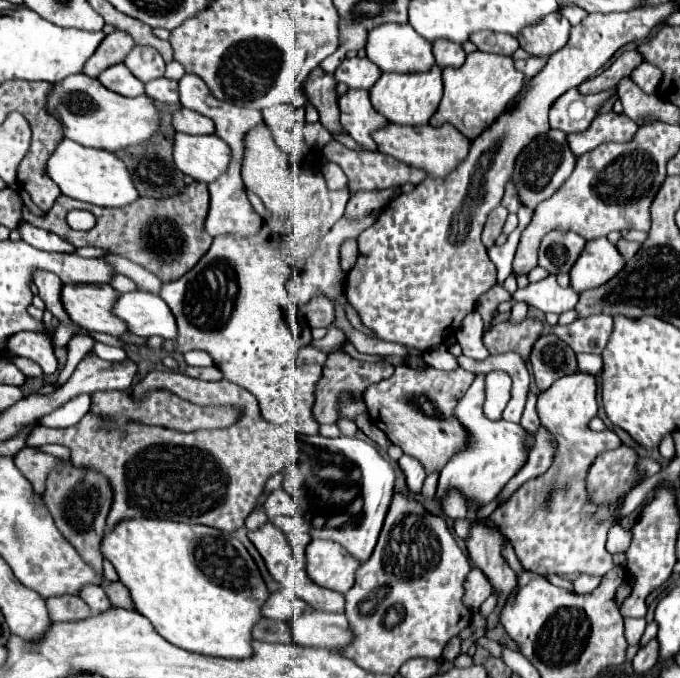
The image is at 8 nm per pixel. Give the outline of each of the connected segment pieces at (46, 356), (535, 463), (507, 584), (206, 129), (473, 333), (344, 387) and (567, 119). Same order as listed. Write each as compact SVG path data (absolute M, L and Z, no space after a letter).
M32 333L13 335L6 342L5 351L38 363L44 375L52 375L58 369L58 361L54 357L48 333L46 335L32 335Z
M538 429L538 433L536 433L536 445L534 445L534 449L528 455L526 465L502 487L502 491L496 497L498 505L502 505L516 491L516 487L520 487L524 481L528 481L528 479L544 473L550 467L552 455L554 455L552 453L552 449L554 449L552 445L554 443L550 443L550 441L552 441L550 439L550 433L546 433L546 429Z
M472 519L470 539L466 541L470 559L472 559L474 567L478 567L488 577L488 581L492 585L492 593L498 595L496 609L486 617L484 631L490 631L500 625L500 611L518 585L515 572L501 555L502 545L504 545L504 537L498 531L488 529L484 523L476 523Z
M178 109L172 115L172 125L176 131L182 133L198 133L198 135L206 135L206 133L214 133L214 123L210 119L206 119L204 115L192 111L192 109Z
M472 311L464 319L462 327L456 331L456 341L462 345L462 353L476 361L482 361L488 357L488 351L482 343L482 327L484 327L482 317L476 311Z
M342 349L328 353L328 359L326 359L322 371L324 371L324 377L320 379L320 383L316 387L316 405L314 405L314 417L316 417L318 423L336 423L340 419L338 407L340 407L340 397L344 393L350 393L352 397L362 399L362 393L366 391L366 387L370 387L374 383L380 383L380 381L388 379L394 373L392 365L388 365L388 363L360 361L360 359L350 357Z
M576 89L566 91L550 107L550 127L560 131L584 131L596 117L600 105L614 93L616 89L608 89L596 95L580 95Z

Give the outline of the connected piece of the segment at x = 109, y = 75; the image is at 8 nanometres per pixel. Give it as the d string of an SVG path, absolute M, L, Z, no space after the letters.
M124 63L112 65L106 71L102 71L98 75L98 81L106 89L116 91L118 95L124 95L124 97L138 97L144 93L144 83L138 81L134 75L130 75L130 71L126 69Z

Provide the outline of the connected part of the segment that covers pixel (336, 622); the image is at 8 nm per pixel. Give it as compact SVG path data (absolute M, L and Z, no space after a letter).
M306 611L298 619L290 619L290 631L294 643L302 647L322 647L338 649L342 643L350 643L350 627L346 627L346 617L324 611Z

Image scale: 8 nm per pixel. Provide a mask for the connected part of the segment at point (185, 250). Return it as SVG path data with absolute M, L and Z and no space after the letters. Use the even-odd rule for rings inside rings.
M194 181L184 187L182 197L140 197L134 203L120 209L104 209L88 203L78 203L66 195L60 195L54 207L46 213L46 217L36 217L28 209L24 209L24 219L40 229L60 235L62 239L74 243L76 247L102 247L114 251L120 257L126 257L144 269L156 273L162 281L174 281L186 275L210 249L212 237L206 235L204 221L210 207L210 195L206 183ZM70 209L86 209L96 217L96 225L90 231L74 231L66 223L66 215Z

